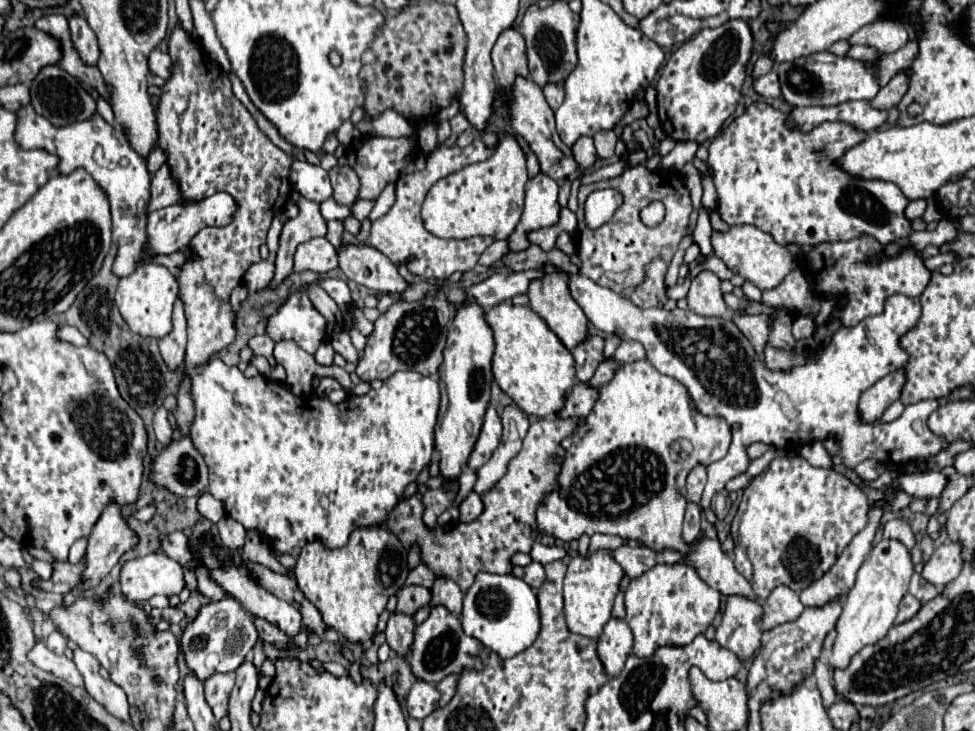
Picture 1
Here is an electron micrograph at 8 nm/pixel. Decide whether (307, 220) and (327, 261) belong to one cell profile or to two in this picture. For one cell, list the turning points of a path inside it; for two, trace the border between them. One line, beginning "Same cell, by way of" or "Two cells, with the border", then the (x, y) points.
Two cells, with the border (294, 271), (294, 255), (297, 246), (299, 246), (299, 244), (302, 244), (303, 242), (307, 242), (307, 240), (312, 240), (313, 238), (326, 237)

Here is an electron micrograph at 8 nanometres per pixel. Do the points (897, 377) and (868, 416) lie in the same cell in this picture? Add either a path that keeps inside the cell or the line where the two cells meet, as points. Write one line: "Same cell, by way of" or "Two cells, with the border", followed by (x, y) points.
Same cell, by way of (892, 389), (881, 400)

